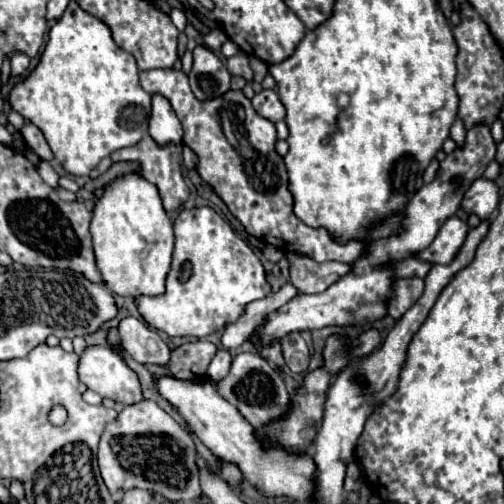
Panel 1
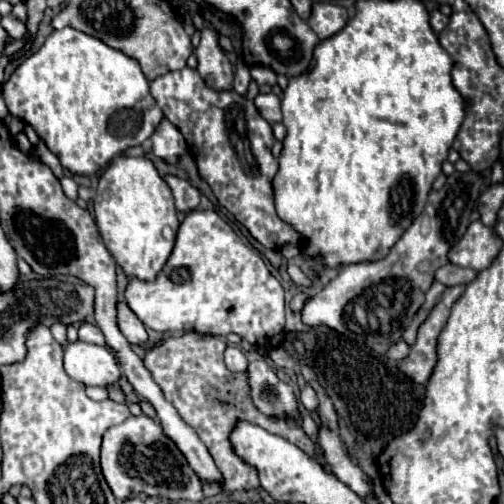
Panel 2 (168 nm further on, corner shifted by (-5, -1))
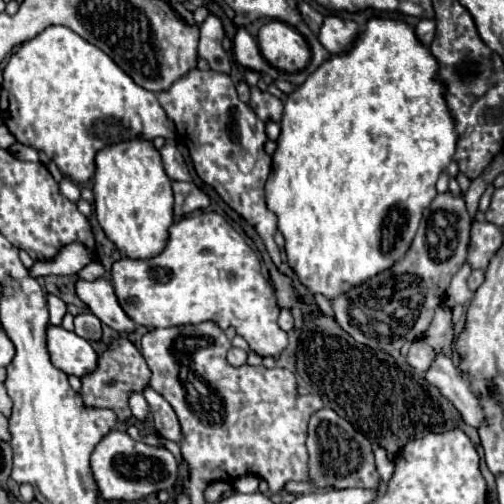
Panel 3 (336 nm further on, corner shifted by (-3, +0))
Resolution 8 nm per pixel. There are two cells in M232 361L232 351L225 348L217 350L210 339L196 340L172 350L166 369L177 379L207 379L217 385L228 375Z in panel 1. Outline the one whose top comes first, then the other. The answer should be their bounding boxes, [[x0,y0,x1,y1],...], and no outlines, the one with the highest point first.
[[166,339,216,381],[205,348,232,385]]

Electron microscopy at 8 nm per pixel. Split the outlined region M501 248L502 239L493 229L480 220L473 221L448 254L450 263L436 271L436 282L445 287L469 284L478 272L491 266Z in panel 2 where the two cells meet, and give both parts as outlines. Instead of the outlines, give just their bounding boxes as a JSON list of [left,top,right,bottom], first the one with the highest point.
[[448,220,502,272],[435,263,478,287]]

